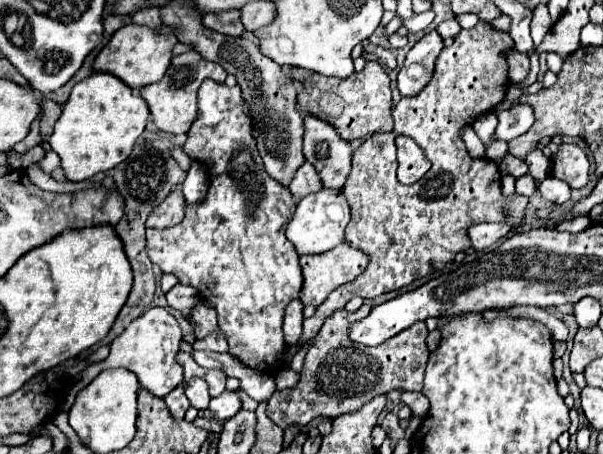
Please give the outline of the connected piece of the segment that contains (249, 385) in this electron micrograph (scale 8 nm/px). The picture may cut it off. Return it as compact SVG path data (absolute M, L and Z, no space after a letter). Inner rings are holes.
M195 350L193 358L195 358L195 362L199 362L199 366L221 368L227 376L237 378L241 390L257 402L267 400L275 390L275 380L269 374L261 374L253 368L247 368L245 364L231 358L229 354L217 354L217 352L209 352L209 350L197 352Z

